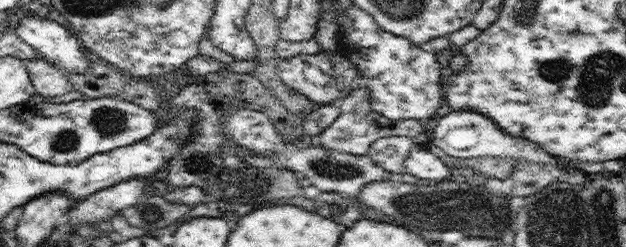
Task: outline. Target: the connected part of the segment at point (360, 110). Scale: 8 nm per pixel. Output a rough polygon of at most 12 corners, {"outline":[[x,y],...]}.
{"outline":[[368,86],[340,101],[337,118],[315,138],[327,150],[366,155],[377,139],[416,138],[422,120],[391,119],[371,106]]}

